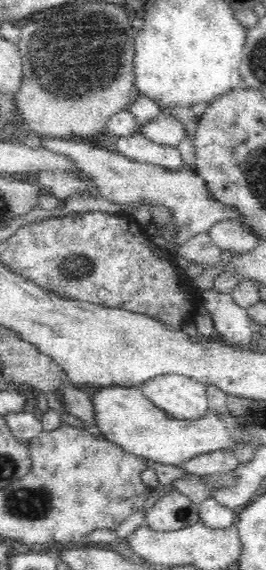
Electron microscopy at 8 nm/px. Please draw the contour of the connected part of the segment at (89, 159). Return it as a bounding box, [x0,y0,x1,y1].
[23,136,247,242]

